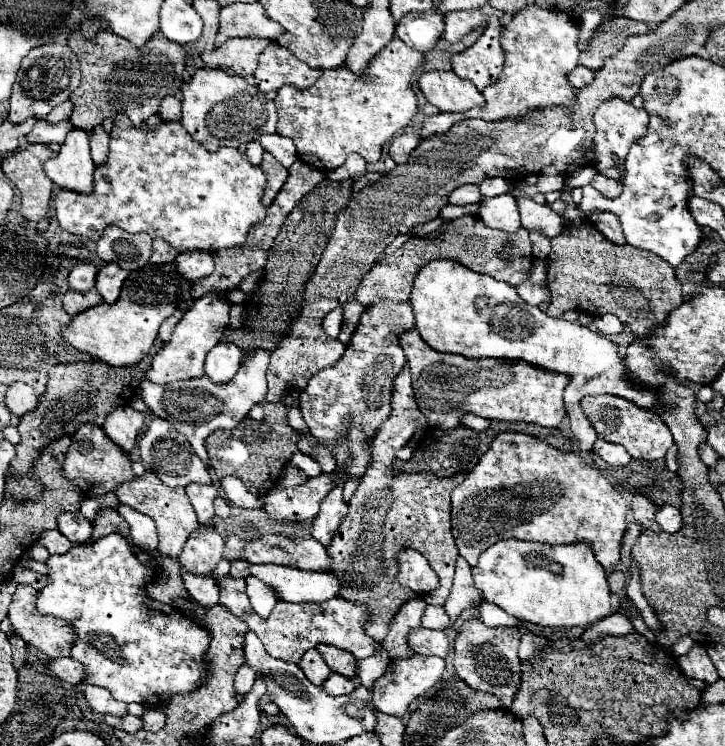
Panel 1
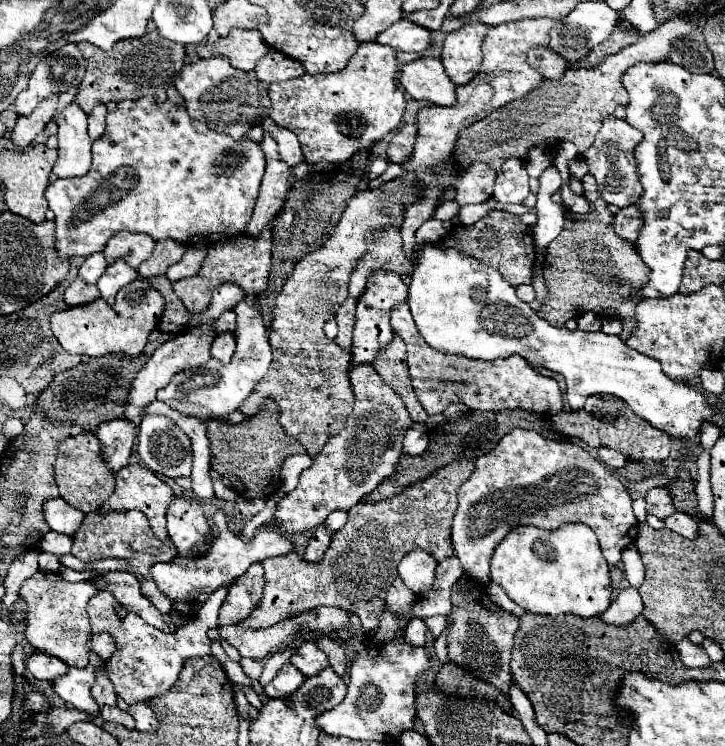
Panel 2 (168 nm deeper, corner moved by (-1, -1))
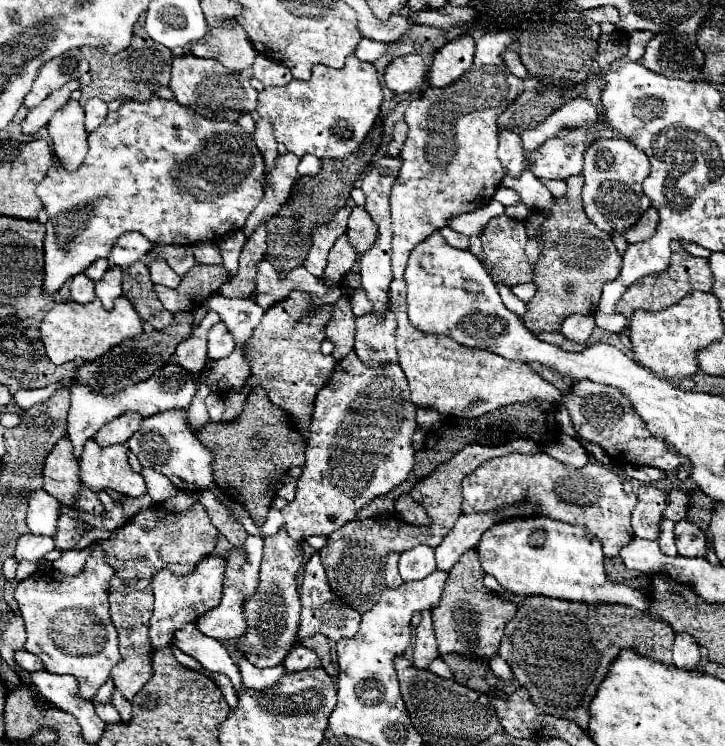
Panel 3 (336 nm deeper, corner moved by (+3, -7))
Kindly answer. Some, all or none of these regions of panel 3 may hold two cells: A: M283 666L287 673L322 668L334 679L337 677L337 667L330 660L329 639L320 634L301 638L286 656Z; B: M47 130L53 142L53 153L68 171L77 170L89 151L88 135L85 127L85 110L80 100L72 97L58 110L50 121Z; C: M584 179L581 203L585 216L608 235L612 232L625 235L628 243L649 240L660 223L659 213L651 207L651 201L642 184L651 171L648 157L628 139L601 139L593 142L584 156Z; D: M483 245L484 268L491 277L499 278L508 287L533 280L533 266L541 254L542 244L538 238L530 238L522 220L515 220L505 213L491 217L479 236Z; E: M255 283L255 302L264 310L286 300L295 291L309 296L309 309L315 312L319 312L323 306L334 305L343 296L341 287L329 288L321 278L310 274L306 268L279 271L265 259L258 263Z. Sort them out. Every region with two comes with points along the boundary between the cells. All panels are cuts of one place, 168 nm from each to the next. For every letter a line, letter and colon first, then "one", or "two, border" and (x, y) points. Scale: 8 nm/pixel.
A: two, border (299, 642), (309, 647), (315, 653), (321, 667)
B: one
C: two, border (650, 206), (637, 221), (625, 234)
D: two, border (530, 238), (526, 243), (524, 251), (532, 267)
E: one

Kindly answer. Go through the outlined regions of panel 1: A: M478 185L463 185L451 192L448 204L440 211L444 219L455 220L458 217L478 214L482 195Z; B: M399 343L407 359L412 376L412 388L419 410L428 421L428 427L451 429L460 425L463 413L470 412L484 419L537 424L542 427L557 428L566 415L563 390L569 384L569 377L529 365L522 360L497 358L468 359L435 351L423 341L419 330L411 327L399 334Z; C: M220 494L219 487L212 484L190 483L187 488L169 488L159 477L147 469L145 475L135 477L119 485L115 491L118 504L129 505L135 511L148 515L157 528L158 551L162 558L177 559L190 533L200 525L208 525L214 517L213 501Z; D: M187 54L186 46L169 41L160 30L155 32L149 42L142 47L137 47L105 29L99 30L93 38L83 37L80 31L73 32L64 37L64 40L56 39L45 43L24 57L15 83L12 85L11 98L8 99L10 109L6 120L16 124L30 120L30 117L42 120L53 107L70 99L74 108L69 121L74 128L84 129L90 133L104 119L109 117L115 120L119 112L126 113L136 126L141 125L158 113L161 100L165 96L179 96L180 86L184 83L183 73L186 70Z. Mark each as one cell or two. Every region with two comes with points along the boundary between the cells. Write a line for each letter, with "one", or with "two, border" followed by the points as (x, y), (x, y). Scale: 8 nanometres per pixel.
A: two, border (479, 203), (474, 202), (466, 205), (448, 204)
B: one
C: two, border (186, 488), (185, 493), (200, 524)
D: two, border (65, 40), (78, 60), (80, 70), (80, 83), (70, 93), (70, 98)

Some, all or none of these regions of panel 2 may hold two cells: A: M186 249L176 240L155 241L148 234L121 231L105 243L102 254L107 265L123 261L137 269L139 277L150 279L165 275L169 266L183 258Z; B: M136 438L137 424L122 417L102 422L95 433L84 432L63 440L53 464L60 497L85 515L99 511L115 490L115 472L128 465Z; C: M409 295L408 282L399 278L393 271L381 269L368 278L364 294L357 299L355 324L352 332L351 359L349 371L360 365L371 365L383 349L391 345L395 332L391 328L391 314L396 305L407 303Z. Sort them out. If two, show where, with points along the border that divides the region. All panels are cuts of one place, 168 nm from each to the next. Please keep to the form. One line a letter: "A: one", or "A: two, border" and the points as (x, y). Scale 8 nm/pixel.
A: two, border (156, 241), (149, 258), (137, 269)
B: two, border (95, 433), (95, 437), (101, 444), (103, 460), (114, 472)
C: one

